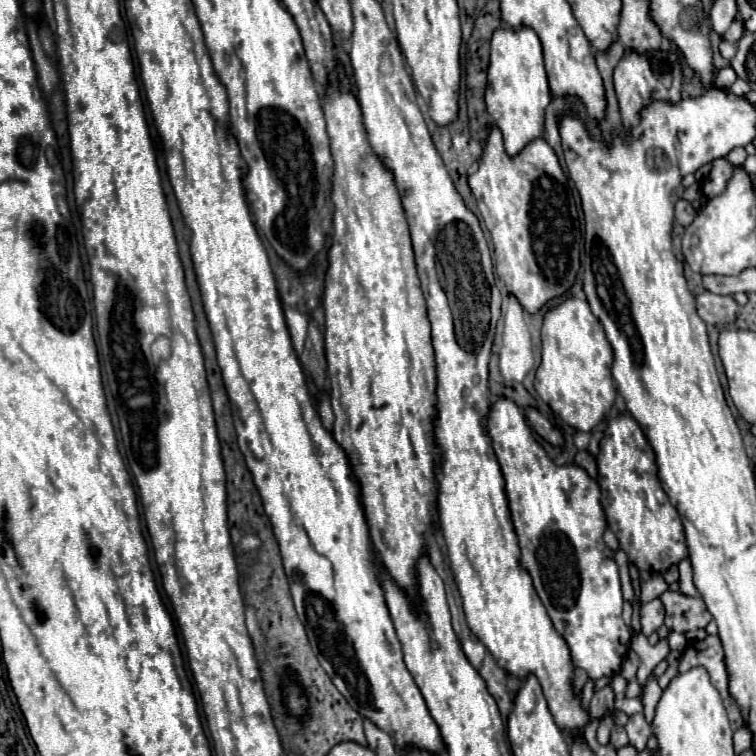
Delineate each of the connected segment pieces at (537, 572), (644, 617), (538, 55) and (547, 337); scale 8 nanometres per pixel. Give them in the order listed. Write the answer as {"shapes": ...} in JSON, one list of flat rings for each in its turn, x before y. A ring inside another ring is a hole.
{"shapes":[[[496,398,486,414,488,436,496,458,502,466,506,480,506,494,512,512,512,522,518,534,522,550,522,566,530,572,538,598,542,600,554,628,568,642,572,652,572,662,584,668,592,680,602,676,616,676,620,672,622,660,630,650,630,630,622,620,622,590,618,564,614,552,604,544,602,534,606,530,606,516,600,506,600,486,588,472,576,464,556,466,542,446,526,446,526,442,536,442,530,428,526,426,524,414,510,398]],[[656,598,652,602,640,604,640,622,642,622,642,634,650,636,656,632,664,622,664,604]],[[502,26,492,36,486,108,496,128,504,136,504,146,510,156,516,156,526,144,544,136,544,114,550,104,550,88,542,60,542,46,532,28,512,32]],[[568,298,560,306,552,308,544,316,542,324,542,364,536,370,534,388,538,396,558,414,568,426,580,432,590,432,596,424,600,424,612,410,614,398,616,398,616,386,614,378,610,374,612,368,612,348,606,340,604,328,598,322,598,318,590,312,588,302,578,298]]]}

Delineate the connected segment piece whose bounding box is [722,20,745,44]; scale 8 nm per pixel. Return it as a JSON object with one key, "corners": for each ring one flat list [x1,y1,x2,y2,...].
{"corners":[[733,21,728,32,722,36,722,38,726,38,726,40,730,40,731,44,736,44,737,41,741,38,745,28,742,23,738,21]]}

